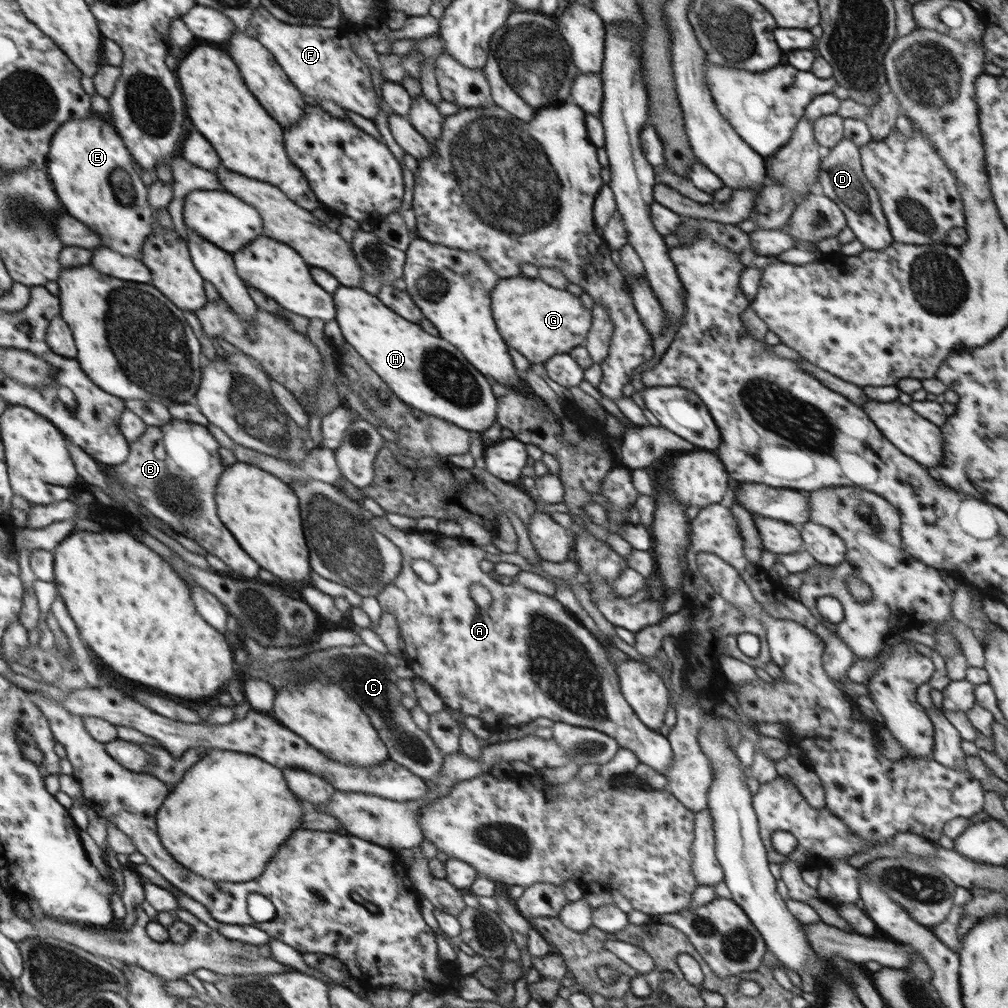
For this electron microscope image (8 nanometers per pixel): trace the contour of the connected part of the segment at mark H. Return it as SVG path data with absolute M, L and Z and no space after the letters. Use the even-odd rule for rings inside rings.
M340 285L333 292L336 307L335 319L349 345L364 358L372 370L394 390L401 401L416 410L421 410L433 417L451 422L464 430L481 433L488 430L497 420L497 400L493 393L490 380L476 370L460 350L440 336L432 336L418 323L402 318L396 311L390 310L377 296L368 293L362 287Z

